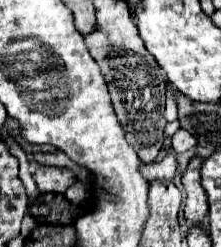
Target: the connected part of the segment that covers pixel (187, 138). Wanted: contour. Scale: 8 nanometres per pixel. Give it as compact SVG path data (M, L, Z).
M177 131L175 135L173 135L173 139L171 139L171 143L173 143L173 149L177 151L177 153L181 153L181 151L189 151L191 147L195 147L195 137L189 133L189 131Z

